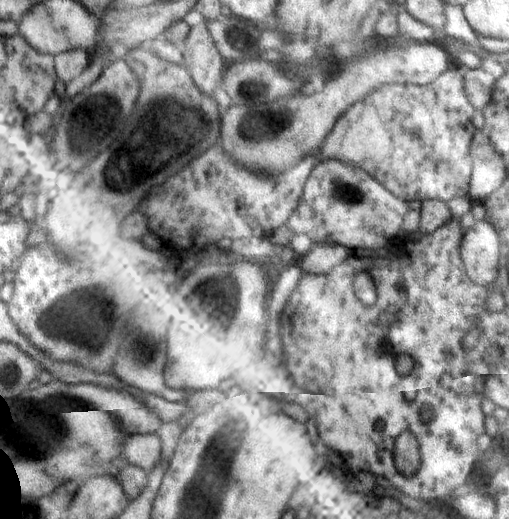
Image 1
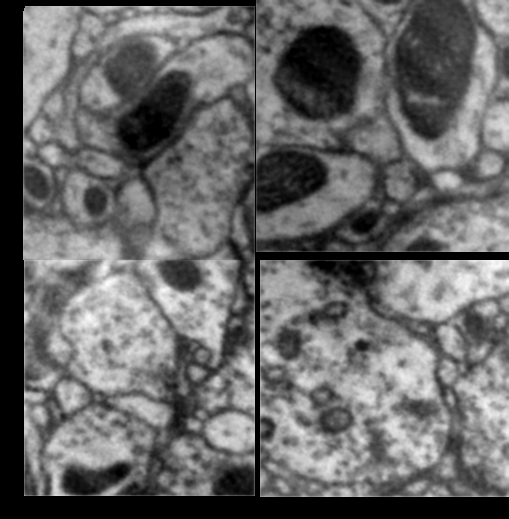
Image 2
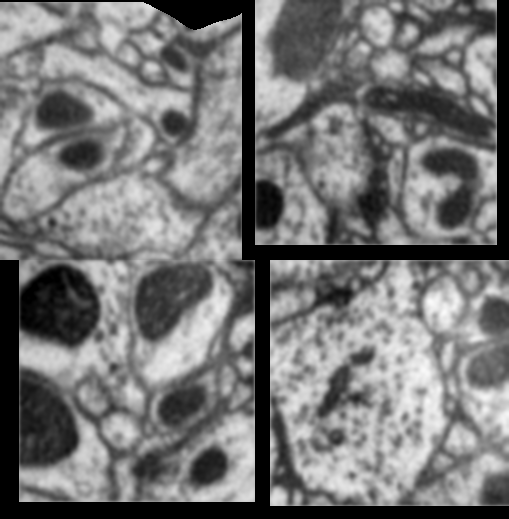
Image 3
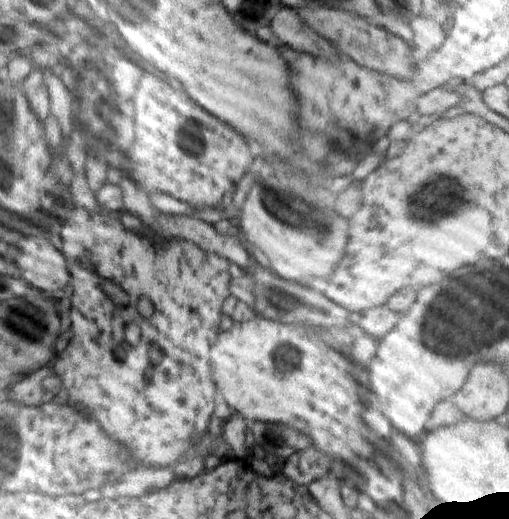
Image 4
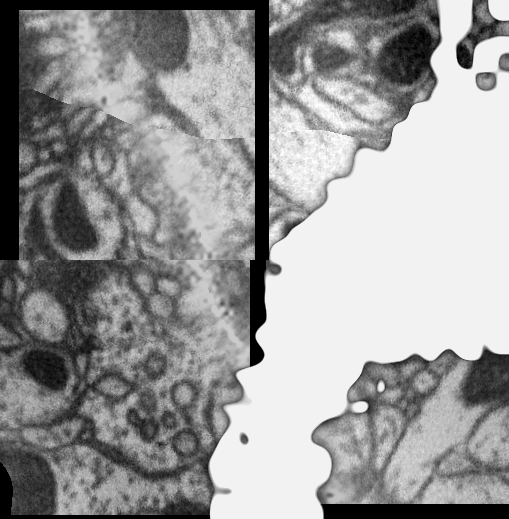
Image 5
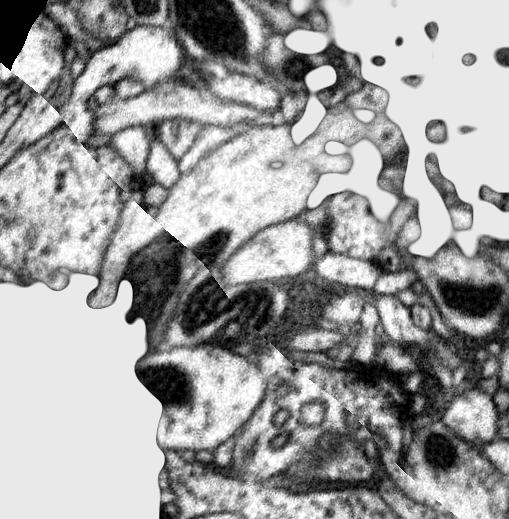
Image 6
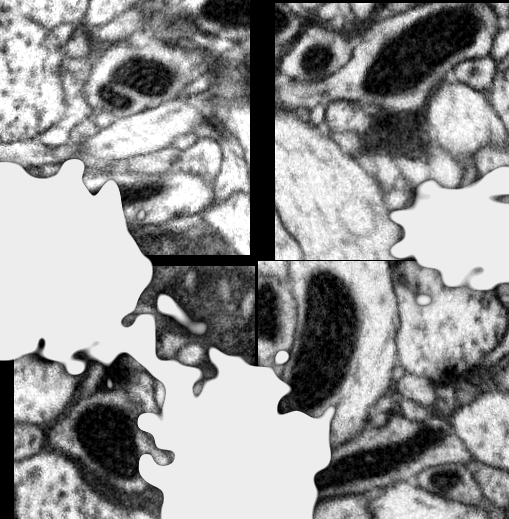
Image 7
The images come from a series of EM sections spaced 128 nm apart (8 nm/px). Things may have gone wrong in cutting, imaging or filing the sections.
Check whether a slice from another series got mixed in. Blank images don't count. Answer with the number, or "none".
none

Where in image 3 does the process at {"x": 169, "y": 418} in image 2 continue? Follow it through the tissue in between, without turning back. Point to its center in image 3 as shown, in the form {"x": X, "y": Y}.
{"x": 394, "y": 177}

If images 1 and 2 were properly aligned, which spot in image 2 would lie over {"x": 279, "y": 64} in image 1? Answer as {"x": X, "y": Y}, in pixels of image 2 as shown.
{"x": 62, "y": 234}

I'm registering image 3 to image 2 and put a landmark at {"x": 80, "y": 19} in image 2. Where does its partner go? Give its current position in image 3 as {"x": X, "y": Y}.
{"x": 6, "y": 48}

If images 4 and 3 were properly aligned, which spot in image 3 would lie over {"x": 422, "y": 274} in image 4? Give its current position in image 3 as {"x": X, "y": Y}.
{"x": 78, "y": 381}

